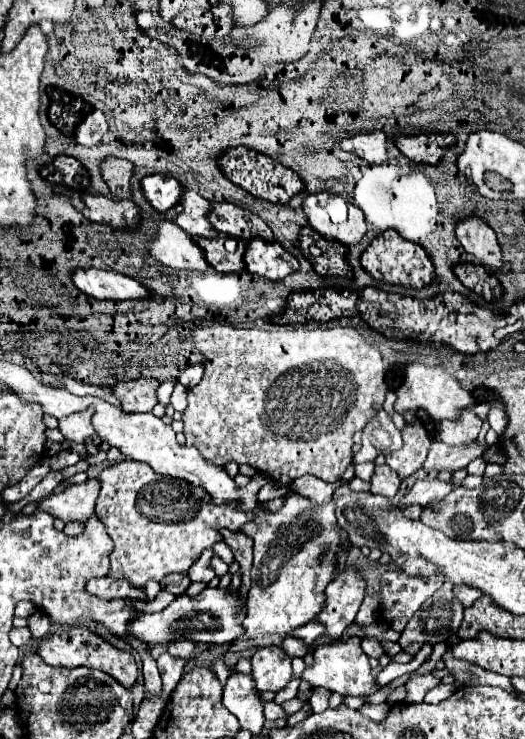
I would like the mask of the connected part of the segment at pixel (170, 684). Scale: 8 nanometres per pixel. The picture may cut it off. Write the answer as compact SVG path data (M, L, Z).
M165 653L165 655L161 655L161 657L157 659L157 667L159 667L159 673L161 673L161 677L163 677L163 691L165 691L167 695L171 695L171 693L177 689L185 665L187 665L187 661L175 659L175 657L171 657L169 653Z

